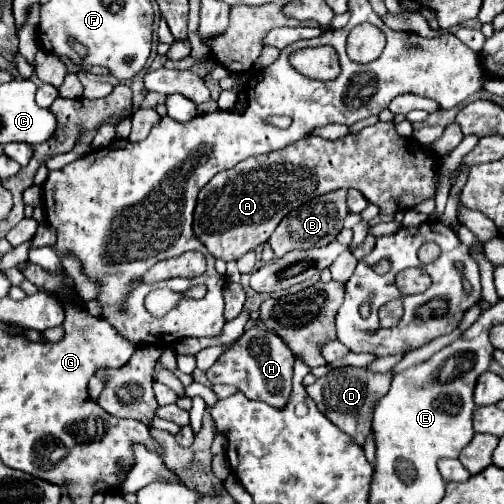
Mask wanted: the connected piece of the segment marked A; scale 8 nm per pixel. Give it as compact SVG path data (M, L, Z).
M378 122L374 126L360 130L358 134L348 134L338 140L308 136L288 148L264 156L248 158L232 170L218 172L198 194L198 202L194 210L194 234L200 238L202 244L206 244L208 252L214 258L230 262L230 260L238 260L244 252L264 244L270 238L270 234L276 230L280 220L288 216L288 212L296 210L298 206L306 204L308 200L320 194L338 188L356 188L366 196L368 202L380 208L380 214L396 214L410 210L428 198L434 198L440 184L440 176L442 176L440 158L432 152L432 148L420 144L416 138L398 136L392 122Z

